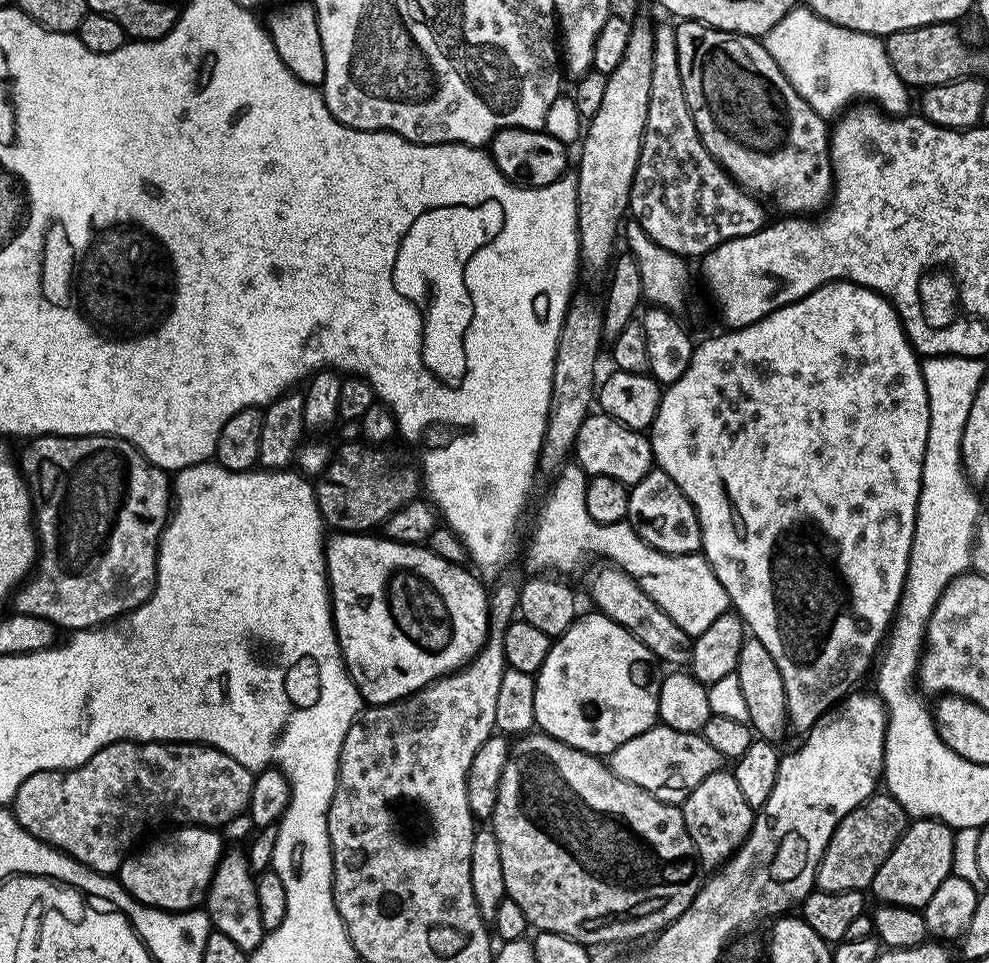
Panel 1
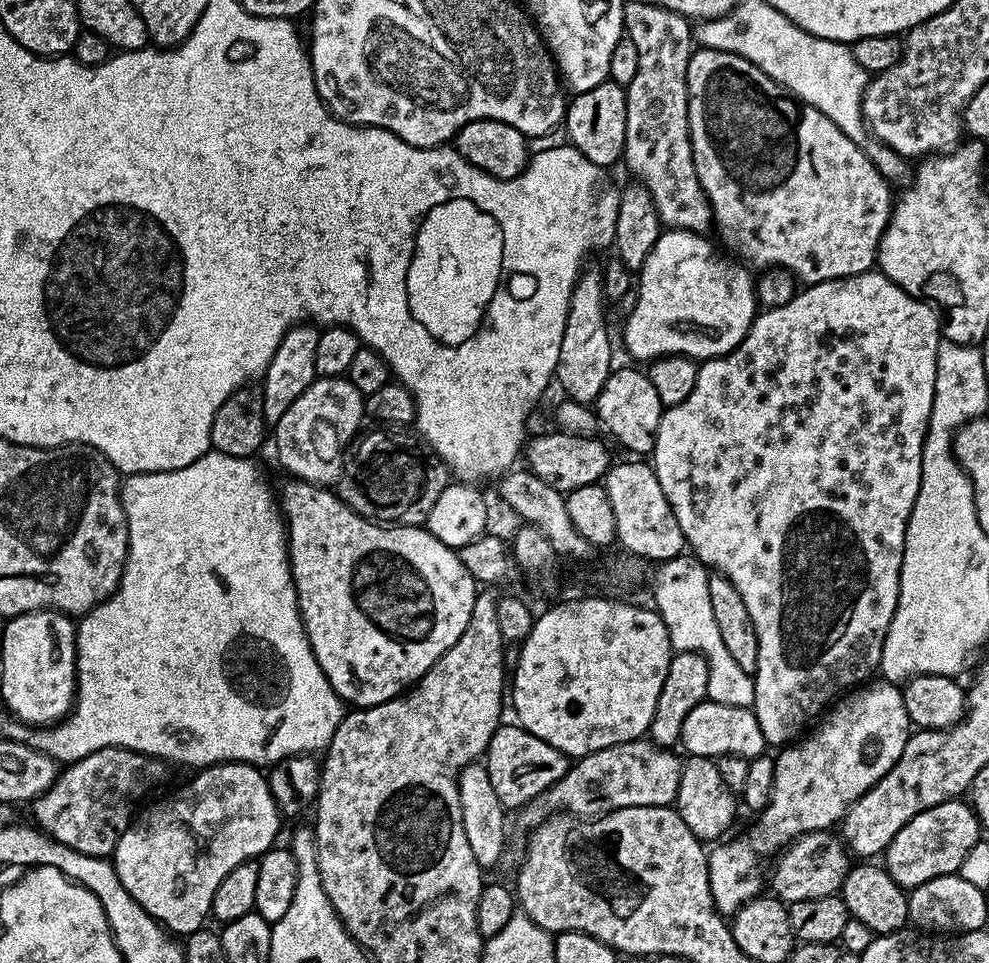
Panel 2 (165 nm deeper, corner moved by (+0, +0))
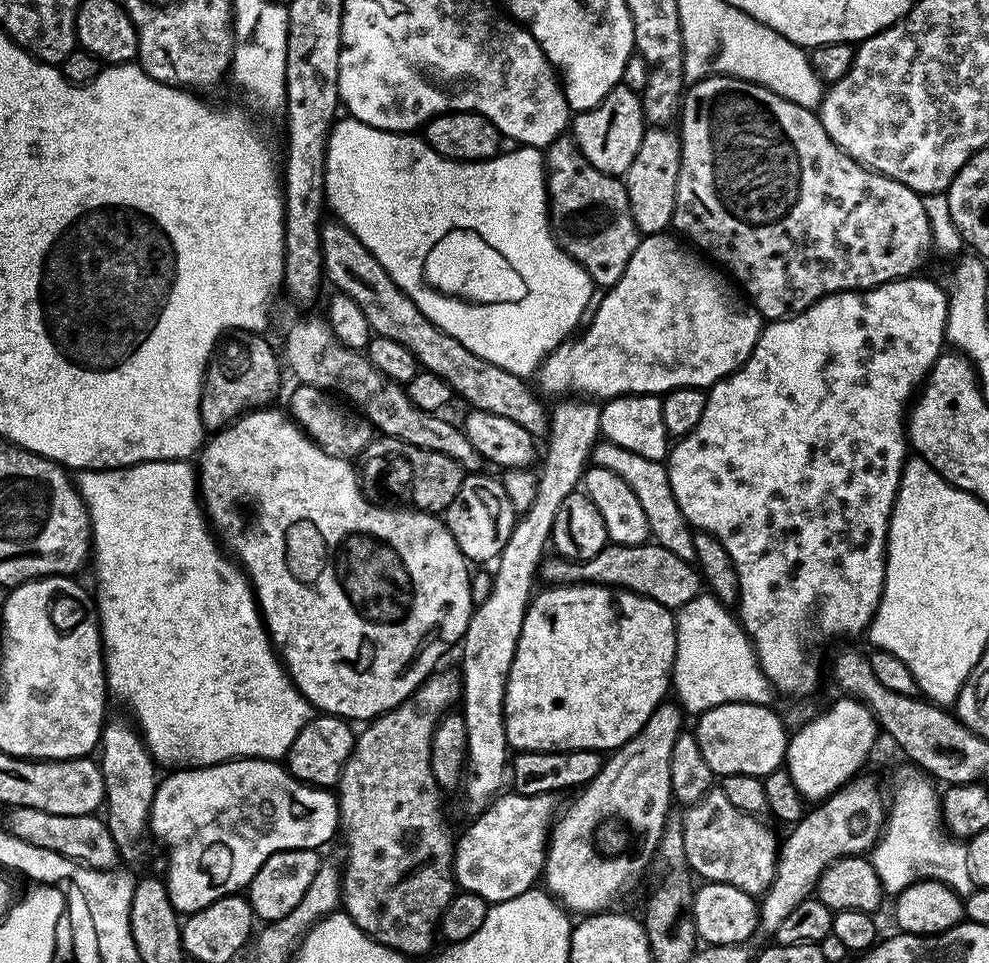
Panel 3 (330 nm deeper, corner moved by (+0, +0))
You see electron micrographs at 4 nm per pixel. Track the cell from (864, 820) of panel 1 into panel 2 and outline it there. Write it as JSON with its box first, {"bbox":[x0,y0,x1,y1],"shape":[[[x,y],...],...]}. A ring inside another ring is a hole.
{"bbox":[770,830,850,904],"shape":[[[828,830],[806,832],[796,837],[779,853],[776,869],[770,872],[770,888],[777,900],[785,904],[802,902],[802,898],[834,896],[844,885],[850,867],[850,853],[839,839],[832,837]],[[780,860],[780,861],[779,861]],[[849,860],[849,861],[848,861]]]}

